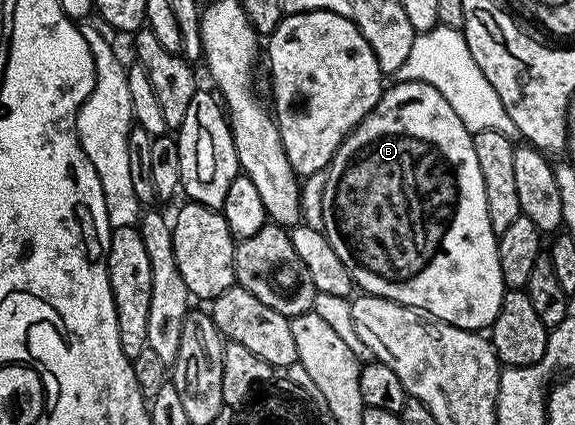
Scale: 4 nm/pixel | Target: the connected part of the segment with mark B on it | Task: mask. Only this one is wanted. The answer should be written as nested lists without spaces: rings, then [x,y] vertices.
[[[396,81],[396,86],[388,85],[374,108],[360,120],[347,134],[347,139],[339,145],[325,171],[325,196],[321,200],[323,209],[323,234],[333,251],[340,256],[344,266],[351,273],[354,285],[362,293],[378,298],[388,298],[403,306],[422,310],[438,322],[448,322],[462,330],[483,332],[495,321],[505,293],[501,264],[499,263],[499,243],[493,228],[489,228],[489,208],[485,204],[485,180],[481,180],[481,167],[477,164],[477,152],[473,152],[473,134],[467,125],[449,108],[449,100],[424,82]]]

